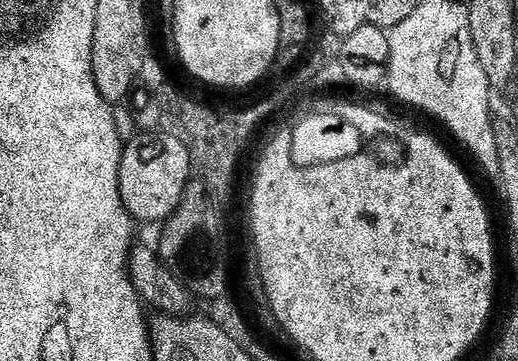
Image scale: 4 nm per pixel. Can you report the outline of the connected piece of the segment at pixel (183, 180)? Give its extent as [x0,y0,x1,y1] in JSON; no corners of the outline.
[118,134,191,222]

